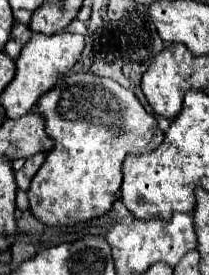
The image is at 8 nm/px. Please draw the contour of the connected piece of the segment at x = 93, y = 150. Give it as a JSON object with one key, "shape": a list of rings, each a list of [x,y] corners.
{"shape":[[[93,73],[63,75],[57,85],[37,101],[37,111],[45,117],[47,133],[55,141],[45,163],[29,185],[31,211],[45,225],[73,225],[77,221],[87,221],[107,213],[121,187],[123,159],[129,153],[151,153],[163,141],[163,131],[157,127],[155,117],[145,111],[145,107],[129,89],[113,79],[97,77]]]}

